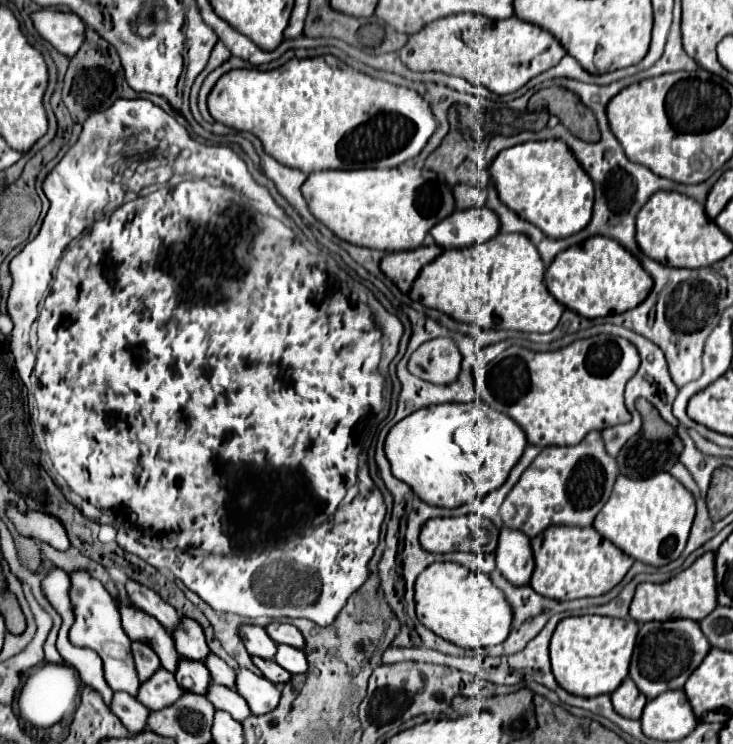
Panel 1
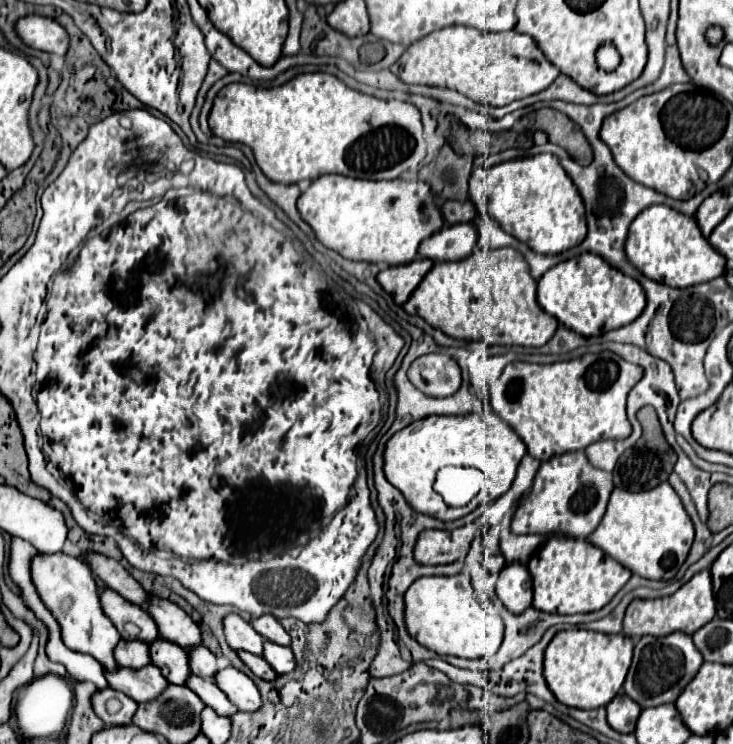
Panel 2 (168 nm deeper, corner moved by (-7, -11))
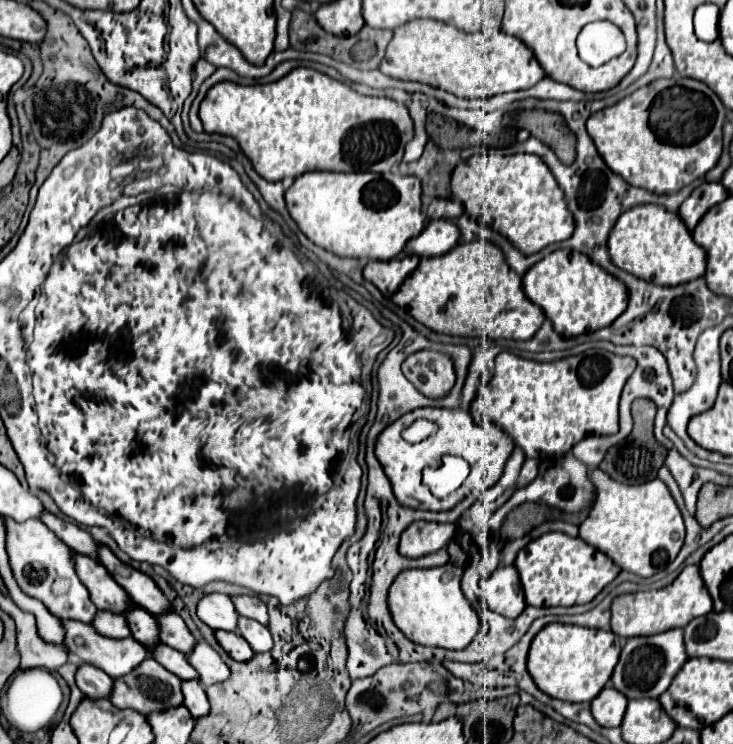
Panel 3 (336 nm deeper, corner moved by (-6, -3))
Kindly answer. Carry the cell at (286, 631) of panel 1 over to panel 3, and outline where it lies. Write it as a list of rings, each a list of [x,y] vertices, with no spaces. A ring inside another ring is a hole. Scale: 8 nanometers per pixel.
[[[232,596],[232,602],[234,602],[234,608],[238,608],[240,616],[266,624],[266,620],[268,620],[266,606],[260,602],[258,596]]]

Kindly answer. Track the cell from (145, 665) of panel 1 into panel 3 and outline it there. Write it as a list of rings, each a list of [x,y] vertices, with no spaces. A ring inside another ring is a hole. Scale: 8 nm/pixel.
[[[100,610],[98,616],[94,618],[94,624],[92,624],[92,626],[94,626],[102,636],[108,636],[108,638],[128,638],[128,636],[130,636],[126,618],[124,618],[124,616],[118,616],[118,614],[114,614],[114,612]]]

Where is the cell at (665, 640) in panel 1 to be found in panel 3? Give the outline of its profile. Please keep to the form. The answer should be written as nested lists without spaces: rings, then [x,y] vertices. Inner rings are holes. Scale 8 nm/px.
[[[670,630],[662,632],[658,636],[636,636],[628,638],[620,652],[620,660],[614,668],[612,674],[612,684],[618,692],[622,692],[628,700],[634,698],[658,698],[668,686],[670,680],[676,676],[678,668],[686,662],[686,652],[684,652],[684,640],[682,640],[682,630]]]

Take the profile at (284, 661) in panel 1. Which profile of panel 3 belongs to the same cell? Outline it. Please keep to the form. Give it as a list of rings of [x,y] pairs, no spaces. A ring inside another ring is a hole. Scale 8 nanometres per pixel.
[[[240,616],[236,632],[252,646],[254,652],[268,652],[272,648],[272,636],[268,628],[256,620]]]

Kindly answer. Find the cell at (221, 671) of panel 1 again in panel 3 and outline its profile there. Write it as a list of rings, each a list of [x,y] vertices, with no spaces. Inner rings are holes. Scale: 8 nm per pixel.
[[[174,610],[158,614],[156,622],[158,622],[158,630],[160,630],[158,636],[164,644],[168,644],[168,646],[172,646],[184,654],[188,654],[190,648],[194,648],[194,644],[196,644],[194,636],[190,634],[184,620]]]

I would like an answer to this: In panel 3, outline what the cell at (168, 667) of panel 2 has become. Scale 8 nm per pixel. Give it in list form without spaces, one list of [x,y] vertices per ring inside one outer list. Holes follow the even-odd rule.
[[[130,604],[130,608],[124,612],[126,622],[130,626],[132,636],[144,644],[144,646],[154,646],[158,644],[158,624],[154,620],[154,616],[150,612],[146,612],[144,608],[140,608],[138,604]]]

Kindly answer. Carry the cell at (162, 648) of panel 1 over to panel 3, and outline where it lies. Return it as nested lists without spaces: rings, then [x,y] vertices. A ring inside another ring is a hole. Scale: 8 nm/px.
[[[72,552],[72,556],[74,556],[72,558],[74,570],[78,572],[78,578],[82,580],[82,584],[86,584],[86,588],[90,592],[90,600],[100,610],[124,614],[130,604],[130,598],[116,584],[116,580],[106,572],[106,568],[90,556],[82,556],[78,552]]]

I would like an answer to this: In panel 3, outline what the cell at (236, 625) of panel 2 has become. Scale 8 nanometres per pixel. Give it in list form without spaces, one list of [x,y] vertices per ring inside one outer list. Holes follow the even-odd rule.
[[[206,594],[196,606],[198,618],[208,624],[212,630],[234,630],[238,612],[226,594]]]

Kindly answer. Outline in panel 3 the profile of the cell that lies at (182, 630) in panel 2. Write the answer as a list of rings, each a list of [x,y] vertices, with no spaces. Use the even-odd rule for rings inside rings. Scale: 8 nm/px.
[[[98,544],[98,562],[110,572],[110,576],[124,588],[132,602],[146,608],[152,616],[158,612],[168,612],[172,606],[162,594],[162,590],[154,584],[150,576],[144,572],[120,562],[106,544]]]

